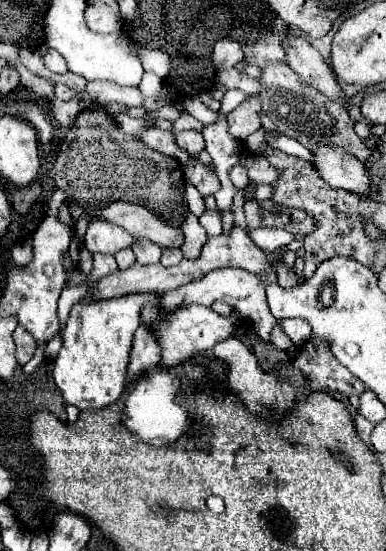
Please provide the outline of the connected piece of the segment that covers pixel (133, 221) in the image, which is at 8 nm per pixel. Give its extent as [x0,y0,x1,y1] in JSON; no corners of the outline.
[96,202,184,248]

